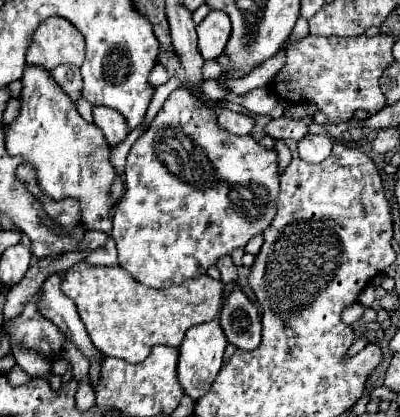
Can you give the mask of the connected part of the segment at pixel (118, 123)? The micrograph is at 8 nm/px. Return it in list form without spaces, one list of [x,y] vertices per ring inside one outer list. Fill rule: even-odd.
[[[93,107],[93,123],[105,133],[109,145],[119,145],[129,135],[129,125],[125,117],[109,107]]]

